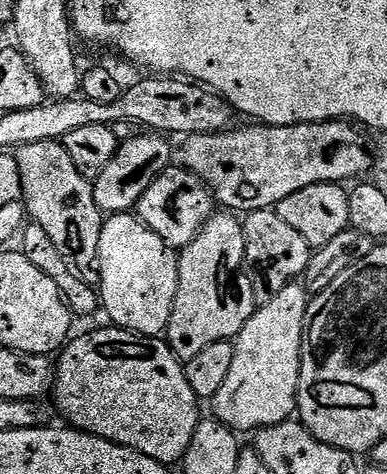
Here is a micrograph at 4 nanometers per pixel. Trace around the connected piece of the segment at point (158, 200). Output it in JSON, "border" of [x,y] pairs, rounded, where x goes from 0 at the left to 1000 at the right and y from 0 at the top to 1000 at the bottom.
{"border":[[[442,348],[439,357],[398,380],[382,405],[357,424],[351,449],[357,460],[413,498],[439,519],[478,523],[506,506],[527,473],[558,447],[558,428],[543,399],[486,357],[468,348]]]}

